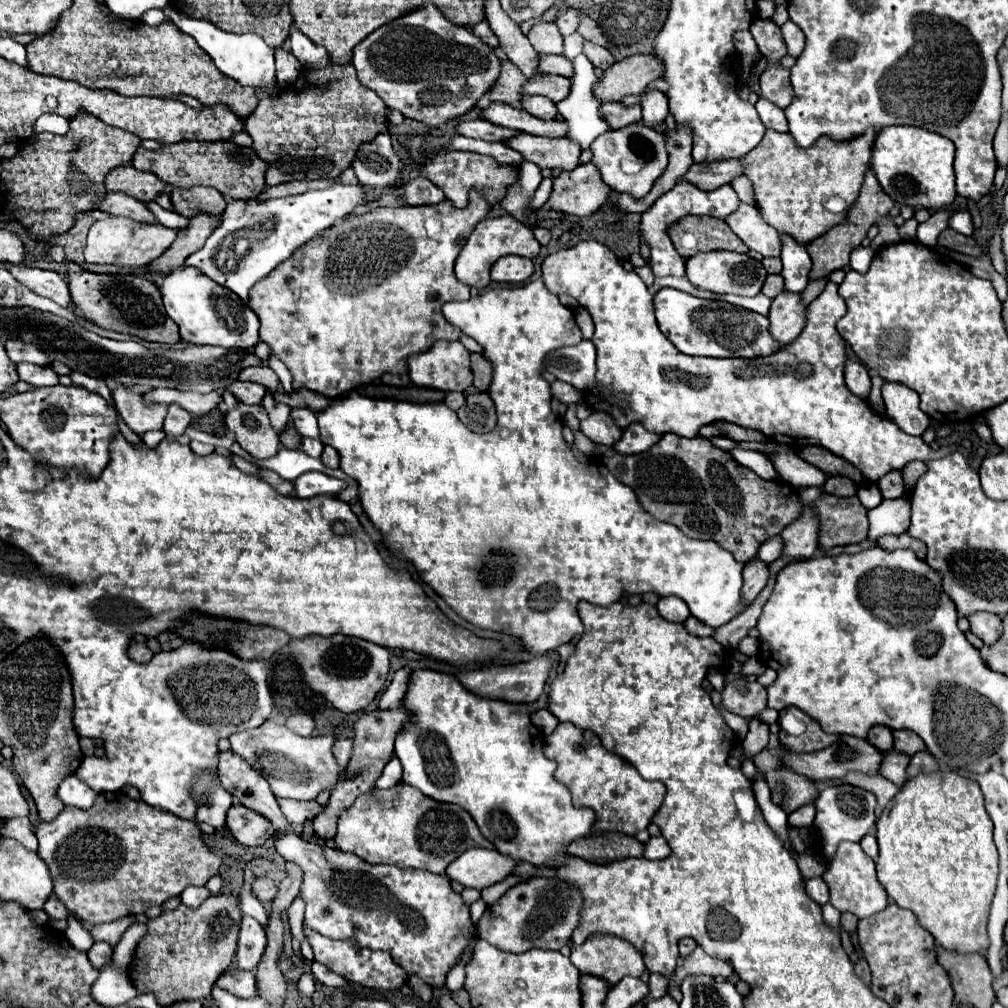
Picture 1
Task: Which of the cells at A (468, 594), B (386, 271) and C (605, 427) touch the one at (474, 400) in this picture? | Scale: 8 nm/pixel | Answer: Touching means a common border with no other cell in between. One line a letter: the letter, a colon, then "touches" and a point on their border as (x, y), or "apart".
A: touches (475, 431)
B: apart
C: apart

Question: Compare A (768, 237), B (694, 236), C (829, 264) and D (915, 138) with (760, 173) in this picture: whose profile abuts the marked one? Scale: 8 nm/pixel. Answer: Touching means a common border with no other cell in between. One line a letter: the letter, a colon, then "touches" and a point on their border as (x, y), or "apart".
A: touches (766, 221)
B: apart
C: touches (846, 212)
D: touches (871, 150)

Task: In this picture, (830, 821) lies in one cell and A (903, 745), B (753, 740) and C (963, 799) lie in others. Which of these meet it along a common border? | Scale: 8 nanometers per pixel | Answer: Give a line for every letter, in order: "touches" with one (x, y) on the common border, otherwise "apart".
A: apart
B: apart
C: touches (875, 822)

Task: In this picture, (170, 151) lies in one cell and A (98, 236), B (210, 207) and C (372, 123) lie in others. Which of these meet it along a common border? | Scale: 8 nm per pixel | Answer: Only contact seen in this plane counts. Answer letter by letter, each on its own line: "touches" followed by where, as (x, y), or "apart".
A: apart
B: touches (200, 185)
C: touches (264, 161)

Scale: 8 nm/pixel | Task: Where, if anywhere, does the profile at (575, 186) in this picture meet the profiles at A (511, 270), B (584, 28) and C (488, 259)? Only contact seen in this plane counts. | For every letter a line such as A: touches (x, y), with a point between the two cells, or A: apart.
A: apart
B: apart
C: touches (527, 225)

